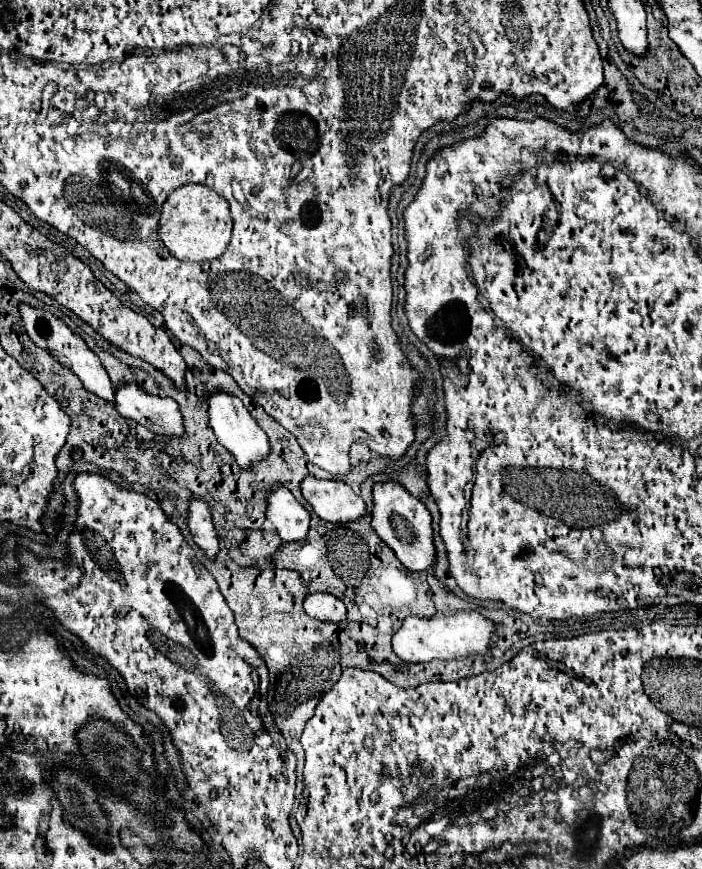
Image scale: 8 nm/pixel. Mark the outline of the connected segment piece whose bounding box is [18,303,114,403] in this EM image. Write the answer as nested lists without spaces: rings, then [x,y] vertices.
[[[18,303],[18,313],[24,321],[24,327],[26,327],[26,333],[28,337],[42,349],[46,349],[48,353],[52,353],[64,367],[68,367],[74,375],[80,377],[82,385],[86,391],[114,403],[114,389],[112,389],[112,383],[110,383],[110,377],[108,373],[104,371],[100,359],[96,357],[94,351],[90,351],[90,347],[84,343],[84,339],[80,335],[76,335],[60,317],[52,315],[52,313],[46,313],[38,307],[32,307],[28,303]]]

